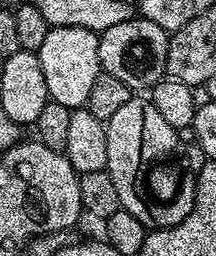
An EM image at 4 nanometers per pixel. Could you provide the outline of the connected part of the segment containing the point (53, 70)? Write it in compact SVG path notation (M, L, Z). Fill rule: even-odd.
M78 26L52 27L36 55L43 68L43 80L47 80L50 99L70 108L84 107L91 96L91 84L95 84L103 72L99 60L98 31Z

